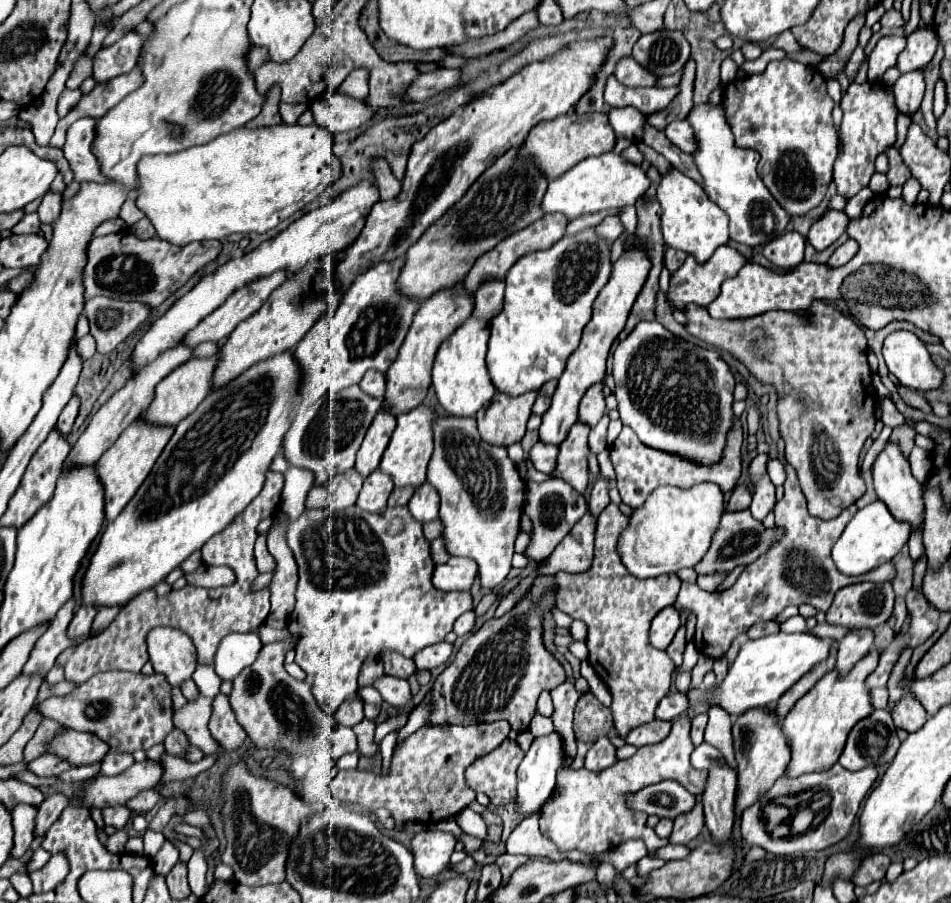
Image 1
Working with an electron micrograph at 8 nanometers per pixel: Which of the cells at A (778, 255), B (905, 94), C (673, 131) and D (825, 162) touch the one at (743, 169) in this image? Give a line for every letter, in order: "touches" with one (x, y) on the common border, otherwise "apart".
A: touches (775, 238)
B: apart
C: touches (694, 135)
D: touches (758, 162)

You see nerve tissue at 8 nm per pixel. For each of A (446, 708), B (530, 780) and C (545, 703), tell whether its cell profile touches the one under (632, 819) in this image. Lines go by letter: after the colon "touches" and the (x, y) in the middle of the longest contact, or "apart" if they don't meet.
A: touches (557, 685)
B: touches (562, 759)
C: touches (552, 703)

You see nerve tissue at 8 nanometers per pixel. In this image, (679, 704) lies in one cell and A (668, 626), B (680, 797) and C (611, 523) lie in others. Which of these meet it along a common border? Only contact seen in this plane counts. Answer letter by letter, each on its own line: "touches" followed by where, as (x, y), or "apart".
A: apart
B: apart
C: touches (658, 704)

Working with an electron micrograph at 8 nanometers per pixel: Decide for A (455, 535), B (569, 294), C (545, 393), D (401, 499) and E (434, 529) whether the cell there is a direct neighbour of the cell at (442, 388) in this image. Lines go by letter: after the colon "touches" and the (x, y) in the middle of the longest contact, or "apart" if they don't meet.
A: touches (462, 416)
B: touches (485, 359)
C: apart
D: apart
E: apart

